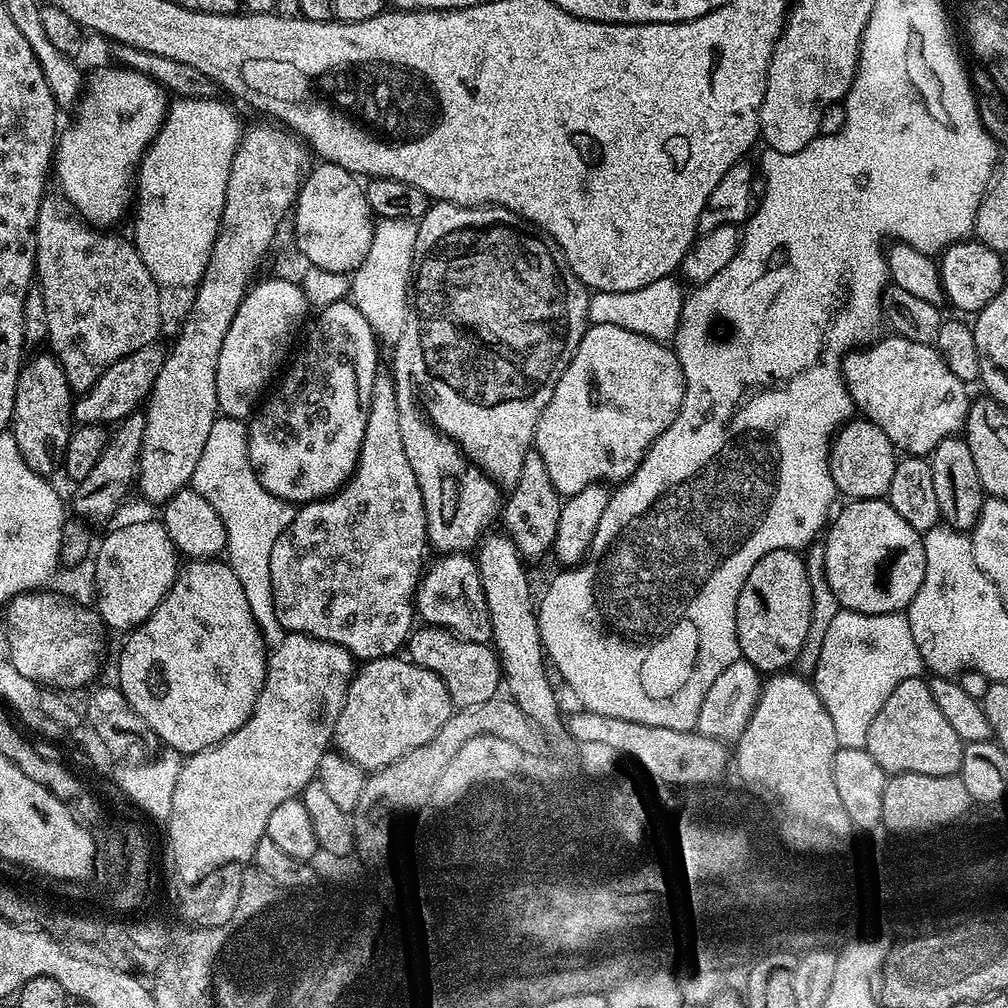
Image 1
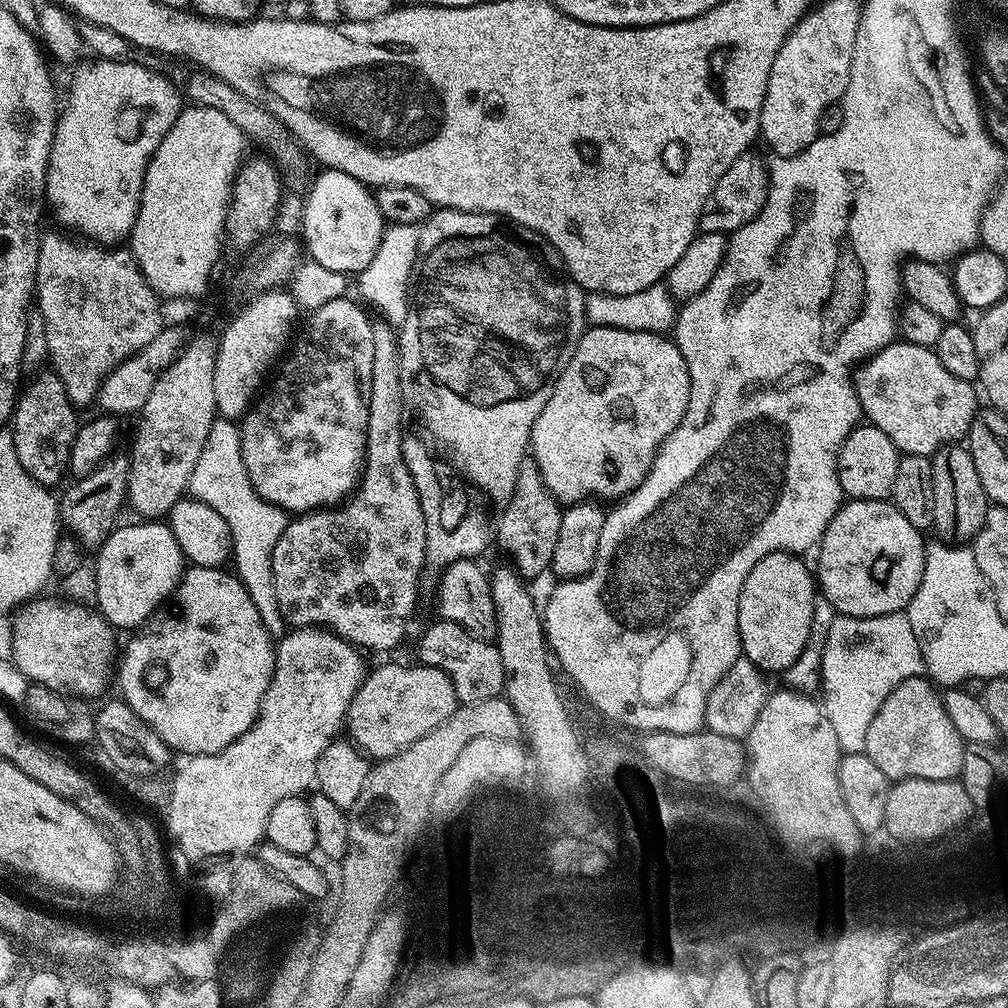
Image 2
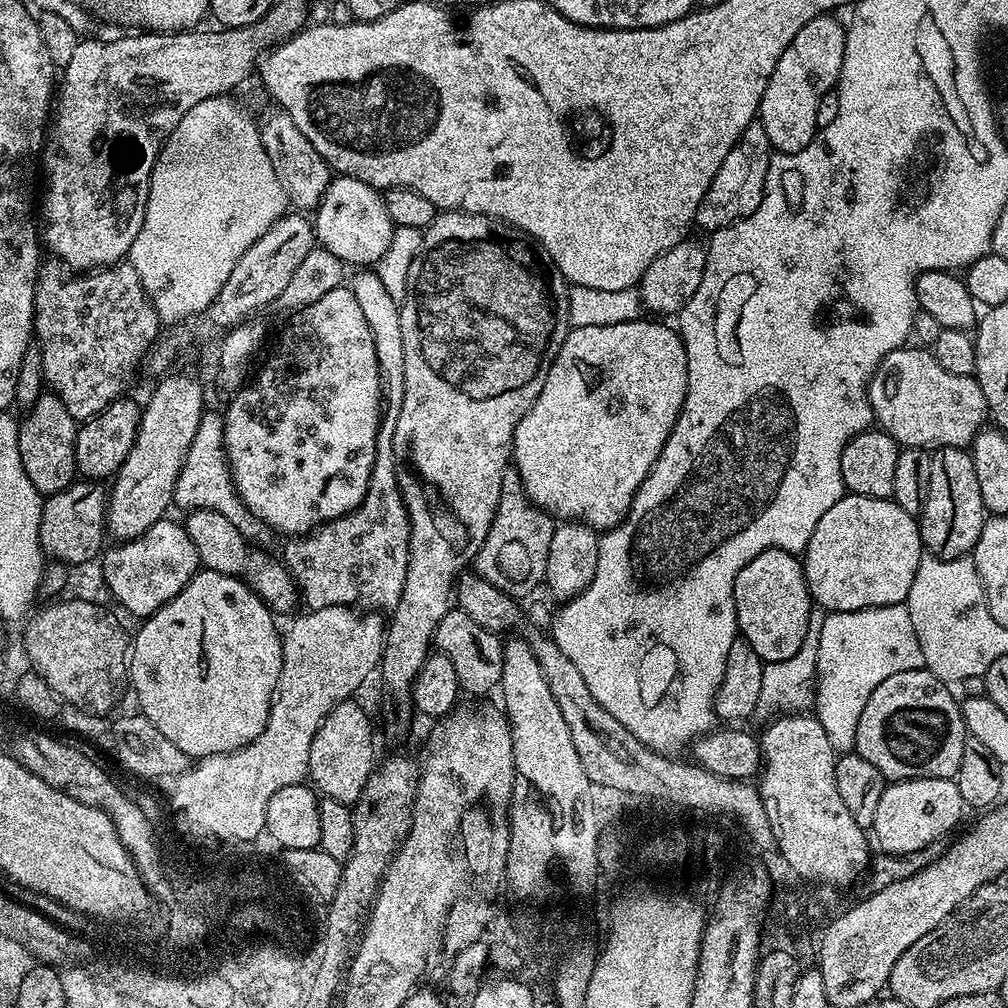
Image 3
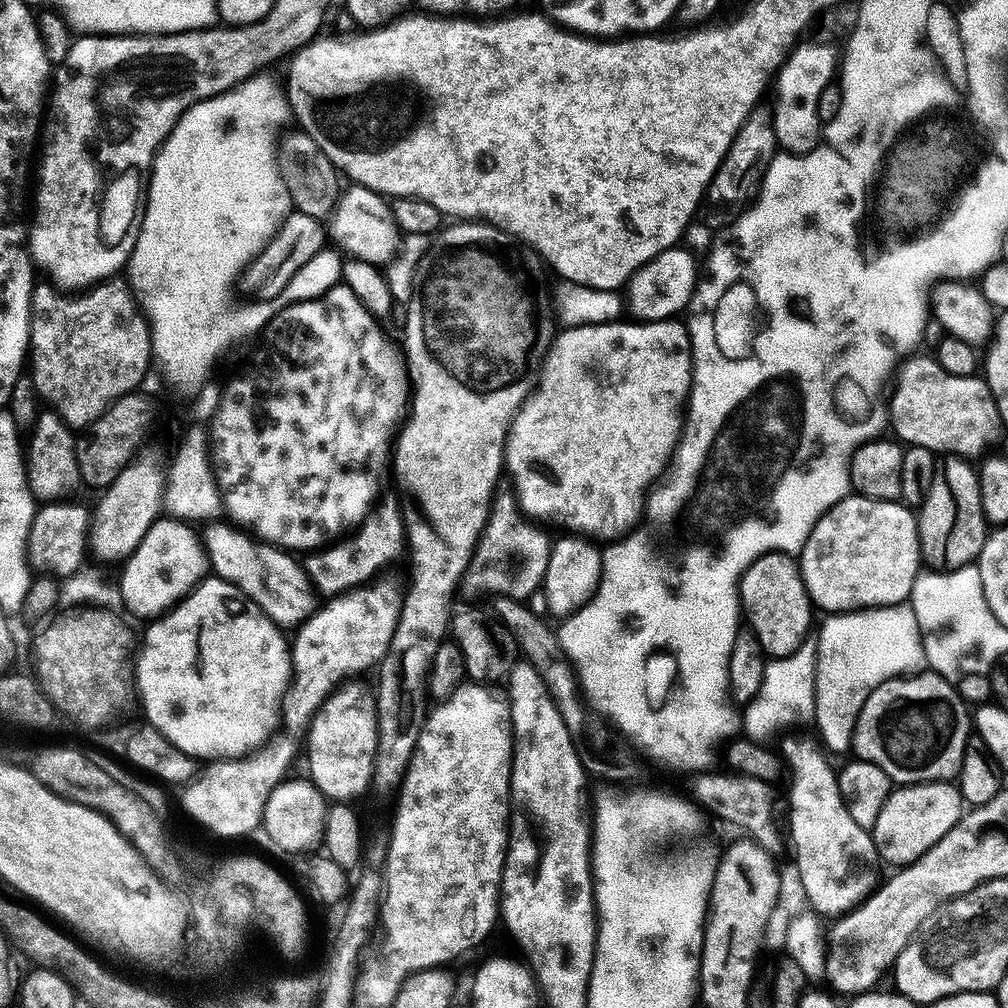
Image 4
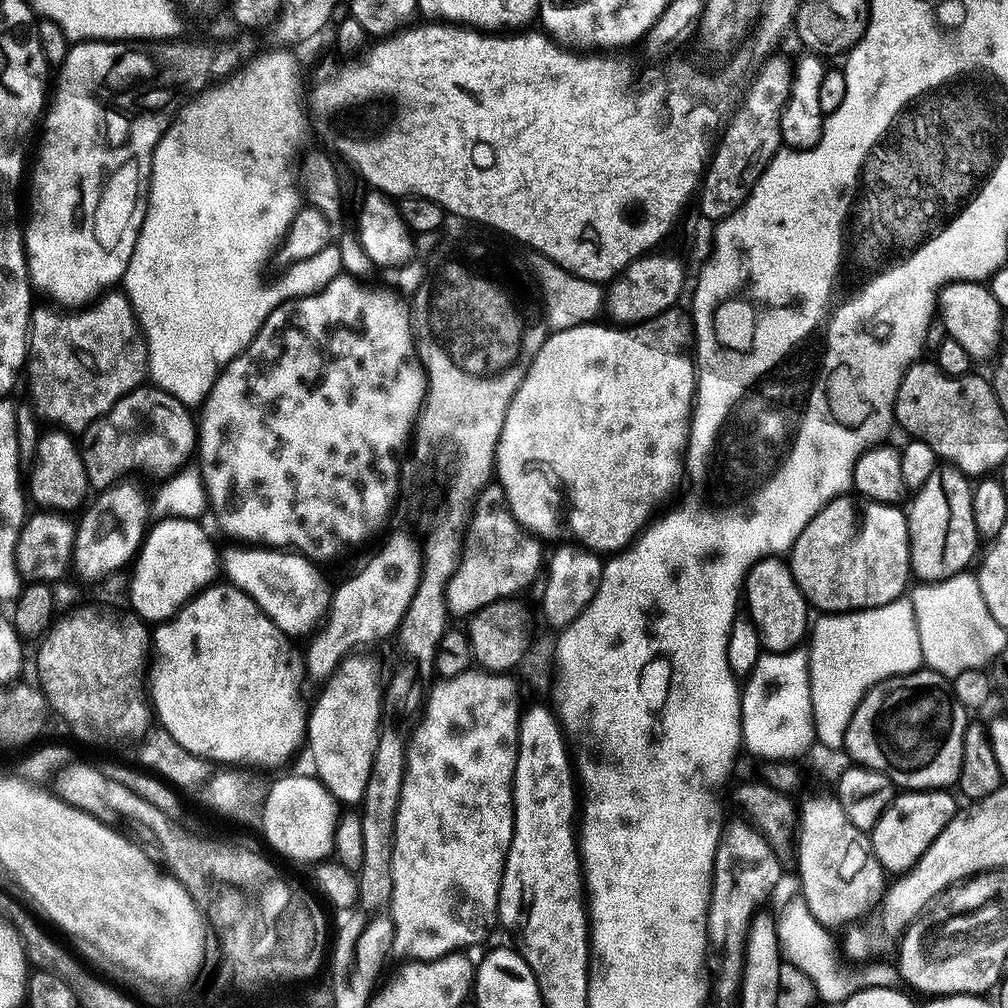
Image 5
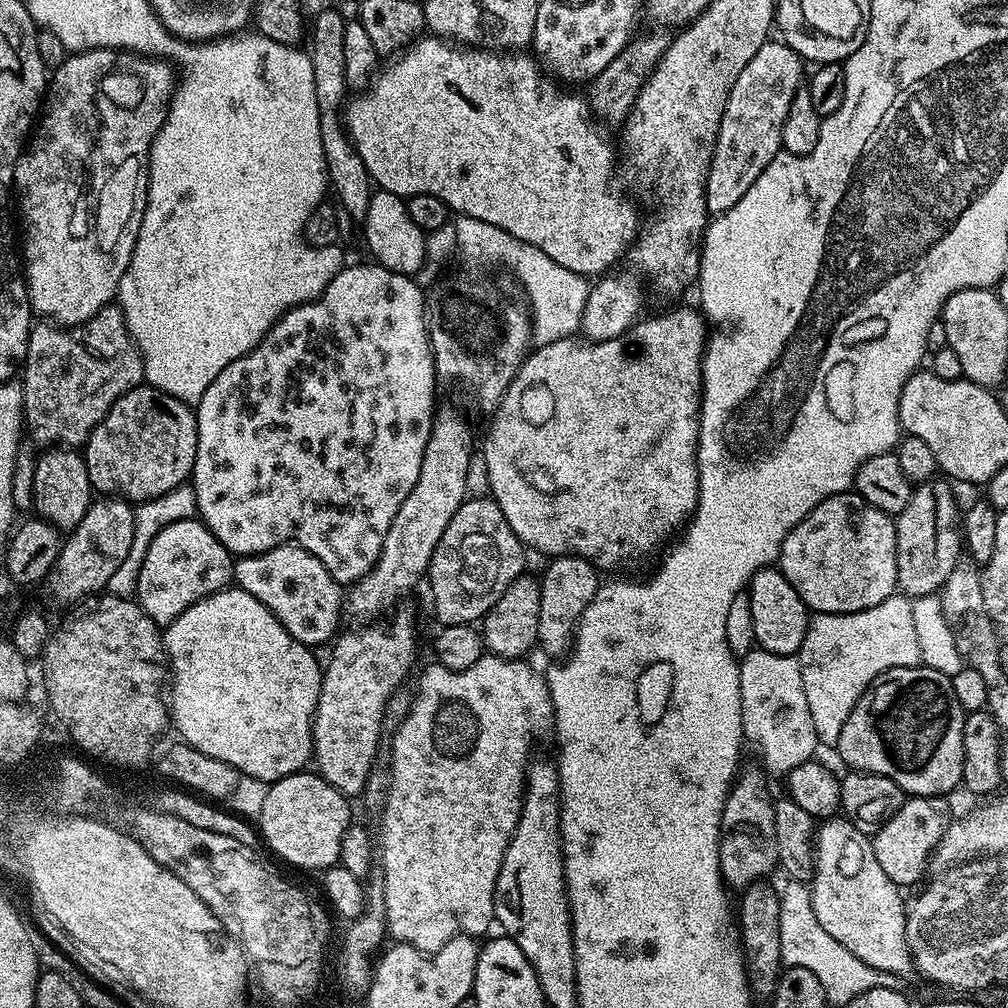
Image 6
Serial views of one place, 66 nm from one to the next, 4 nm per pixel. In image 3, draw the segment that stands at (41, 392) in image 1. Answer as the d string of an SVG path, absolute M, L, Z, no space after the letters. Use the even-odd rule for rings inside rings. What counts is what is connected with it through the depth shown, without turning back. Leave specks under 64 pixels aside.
M51 390L36 400L36 405L28 412L28 417L18 424L18 450L26 478L39 490L41 497L53 496L70 487L77 479L76 470L76 430L77 420L62 406L62 402Z

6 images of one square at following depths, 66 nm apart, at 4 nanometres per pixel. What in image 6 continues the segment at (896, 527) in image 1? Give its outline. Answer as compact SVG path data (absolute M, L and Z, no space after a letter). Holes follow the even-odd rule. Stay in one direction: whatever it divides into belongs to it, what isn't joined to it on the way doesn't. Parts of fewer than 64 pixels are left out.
M854 490L834 494L786 534L778 567L813 613L850 614L870 610L897 591L893 517L870 506Z

